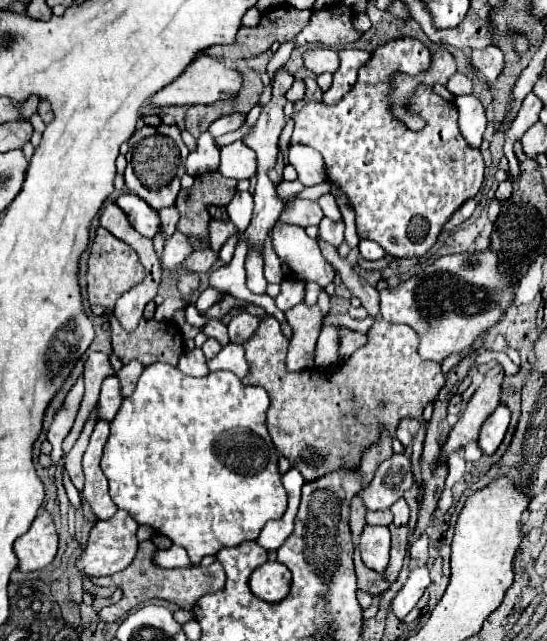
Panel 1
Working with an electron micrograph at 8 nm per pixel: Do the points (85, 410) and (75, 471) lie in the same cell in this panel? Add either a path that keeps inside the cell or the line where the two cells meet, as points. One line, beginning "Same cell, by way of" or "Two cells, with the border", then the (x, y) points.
Two cells, with the border (65, 452), (72, 450), (72, 447), (74, 447), (82, 434), (84, 425), (90, 418), (92, 411), (96, 408)

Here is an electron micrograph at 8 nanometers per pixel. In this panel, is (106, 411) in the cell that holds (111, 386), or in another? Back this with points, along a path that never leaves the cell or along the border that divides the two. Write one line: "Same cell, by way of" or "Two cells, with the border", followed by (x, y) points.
Same cell, by way of (103, 401)

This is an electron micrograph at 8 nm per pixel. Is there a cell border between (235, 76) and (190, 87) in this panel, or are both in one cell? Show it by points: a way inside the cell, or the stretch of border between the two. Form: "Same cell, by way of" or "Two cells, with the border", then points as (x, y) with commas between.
Same cell, by way of (212, 82)

